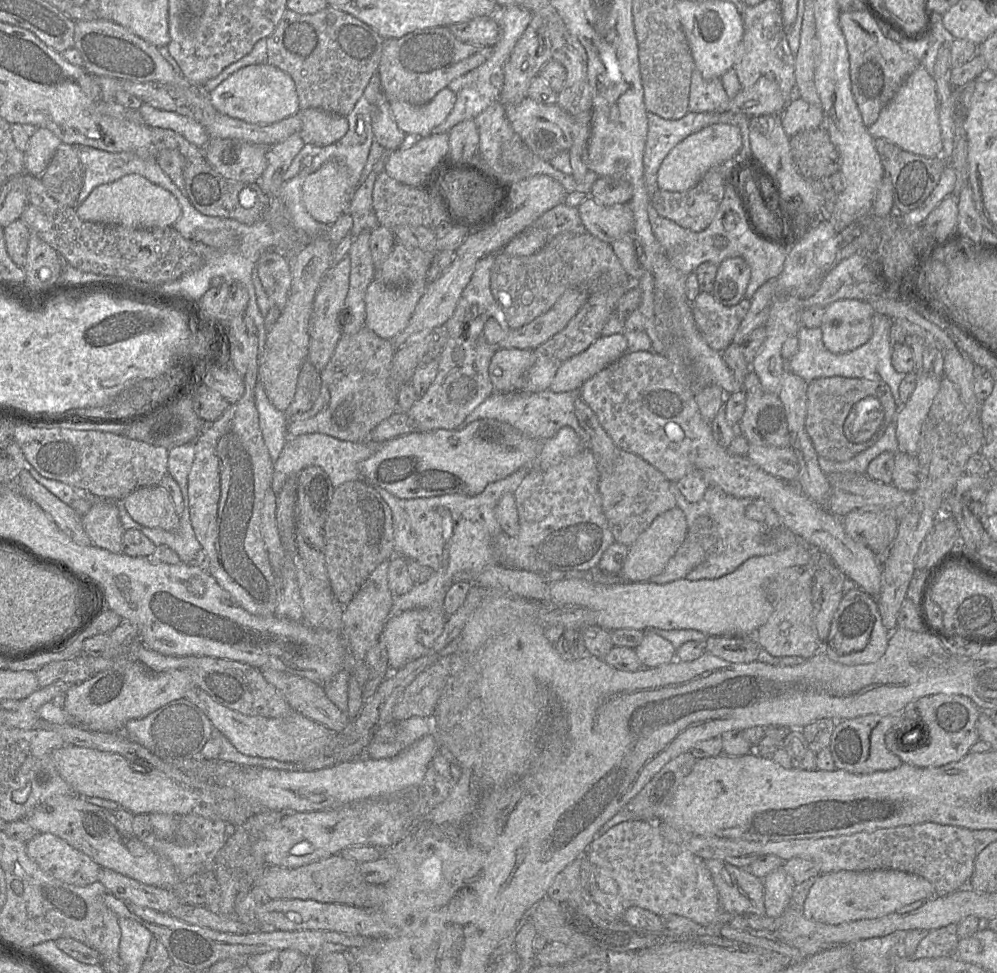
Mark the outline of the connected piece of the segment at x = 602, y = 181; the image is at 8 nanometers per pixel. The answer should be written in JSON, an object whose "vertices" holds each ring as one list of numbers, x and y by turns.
{"vertices":[[599,177,593,184,589,196,604,206,628,203,633,188,630,182,621,177]]}

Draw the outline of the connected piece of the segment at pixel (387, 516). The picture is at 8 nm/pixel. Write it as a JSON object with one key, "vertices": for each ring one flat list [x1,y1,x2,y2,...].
{"vertices":[[361,478,334,488,323,536,328,579,342,606,353,599,380,563,396,555,391,510,376,488]]}

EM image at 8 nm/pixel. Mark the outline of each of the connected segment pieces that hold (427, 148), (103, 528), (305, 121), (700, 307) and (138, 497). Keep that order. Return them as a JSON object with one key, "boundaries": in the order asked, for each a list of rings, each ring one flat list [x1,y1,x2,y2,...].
{"boundaries":[[[431,133,412,139,388,156,384,172,396,181,413,187,422,187,428,175,447,156,448,133]],[[99,500,82,516,84,529,94,546,121,553,124,528,113,500]],[[317,108,300,109,299,113,302,119,301,134,305,143,327,146,340,140,348,131,346,116]],[[700,292,692,302,692,311,695,324,706,343,713,350,722,352,732,342,750,305,751,300,743,298,734,306,725,306,712,293]],[[159,485,144,486,123,499,124,506,134,521,148,528,177,531,177,515,169,494]]]}

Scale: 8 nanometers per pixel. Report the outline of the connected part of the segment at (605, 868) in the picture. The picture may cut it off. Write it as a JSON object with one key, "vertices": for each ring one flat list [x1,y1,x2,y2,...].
{"vertices":[[633,819,611,827,591,842,586,856,593,866,593,878,588,892,607,914,622,919,625,911,633,906,649,910,657,915,679,915,701,926,728,924,731,915,724,912,718,891,705,860,686,848,666,840,657,828,657,822]]}

